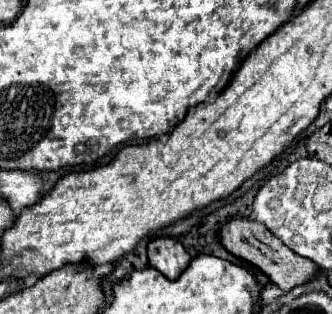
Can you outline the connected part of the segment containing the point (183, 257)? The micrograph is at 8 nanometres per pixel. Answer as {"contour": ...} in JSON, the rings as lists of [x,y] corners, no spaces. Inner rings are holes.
{"contour":[[[155,237],[147,245],[149,265],[161,271],[167,279],[175,279],[187,269],[191,257],[175,237]]]}

